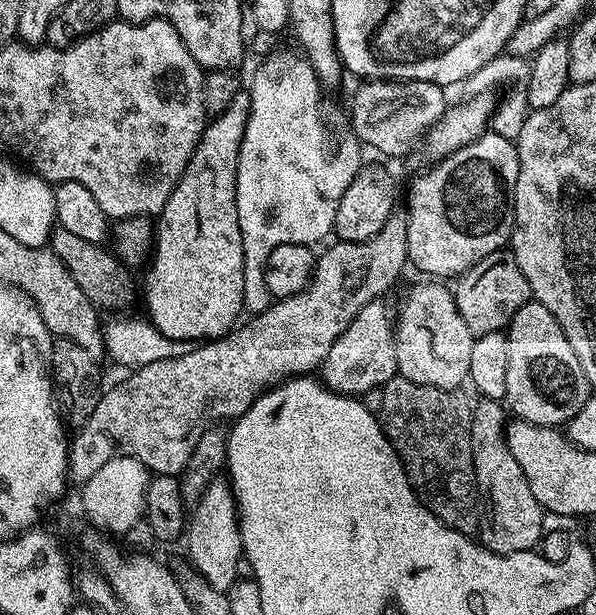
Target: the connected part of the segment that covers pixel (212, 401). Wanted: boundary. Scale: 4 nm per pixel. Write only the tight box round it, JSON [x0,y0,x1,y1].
[67,212,408,484]

